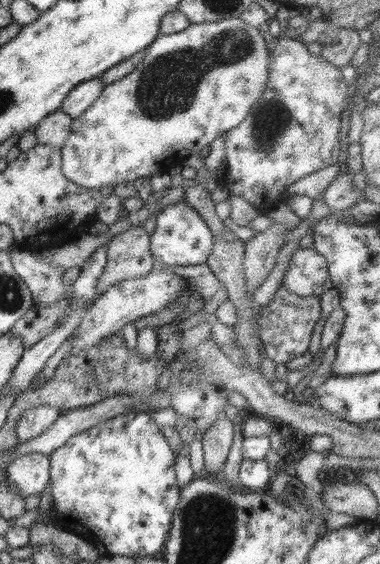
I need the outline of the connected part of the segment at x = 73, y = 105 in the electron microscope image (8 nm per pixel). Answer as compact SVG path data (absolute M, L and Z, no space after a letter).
M93 78L75 86L64 99L60 110L75 119L80 113L86 112L99 98L105 84L100 78Z

